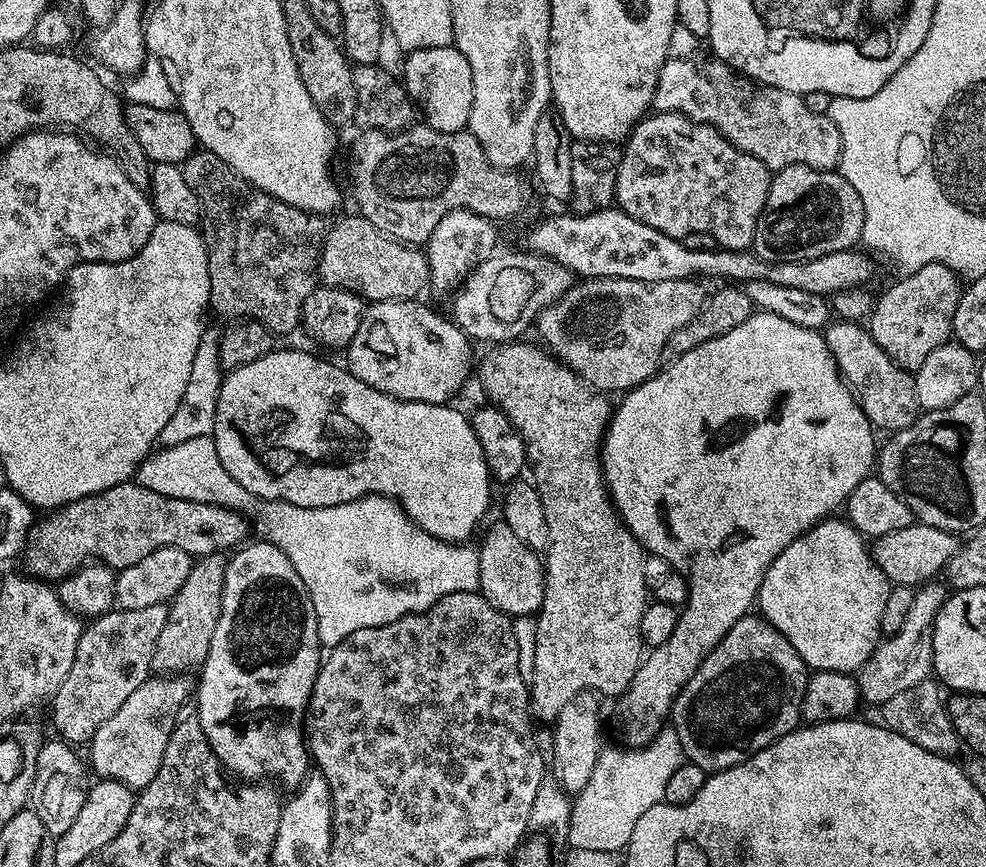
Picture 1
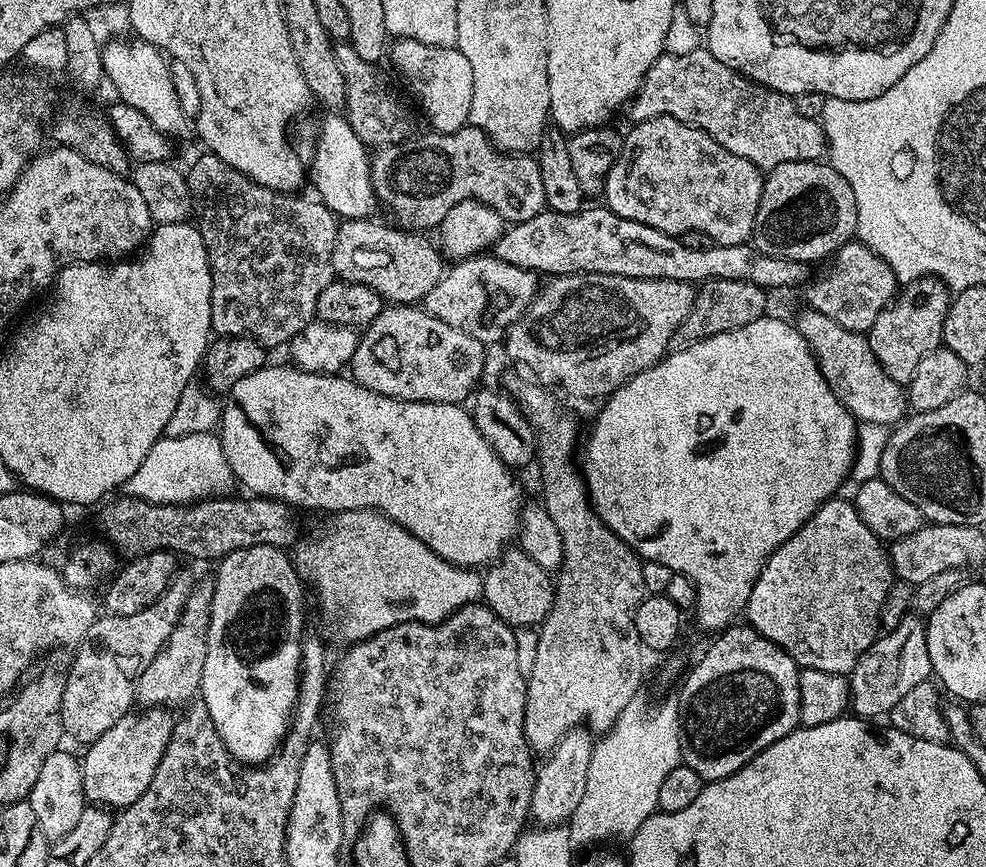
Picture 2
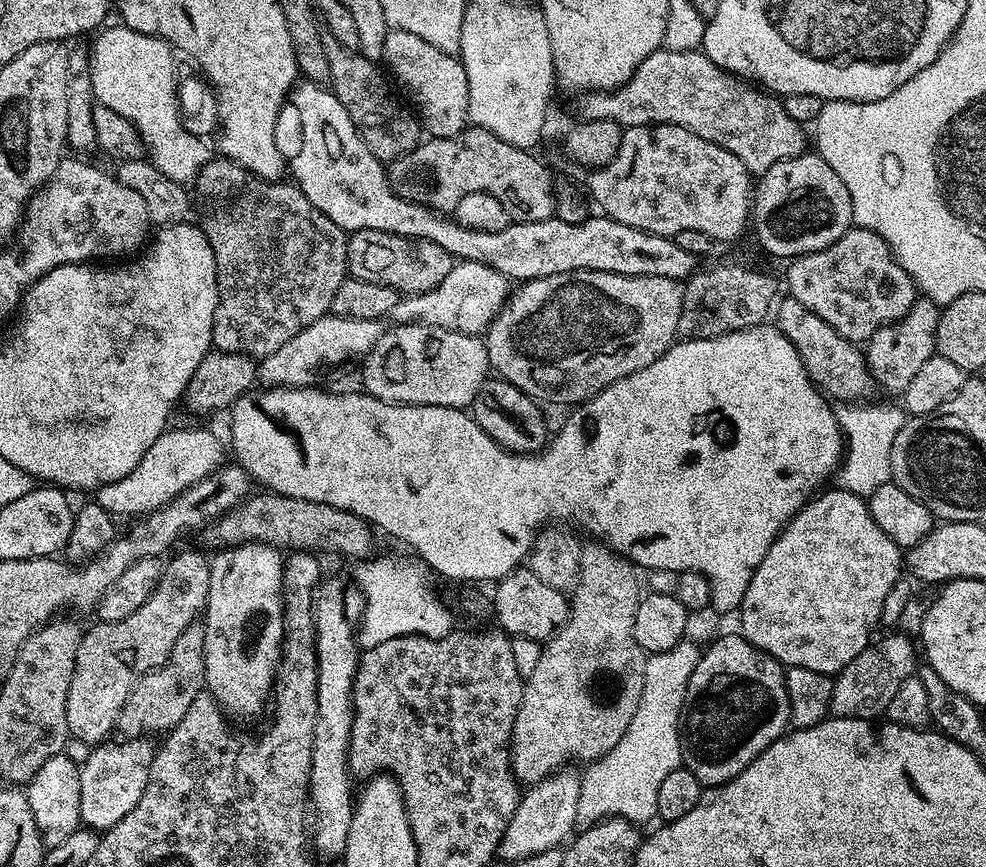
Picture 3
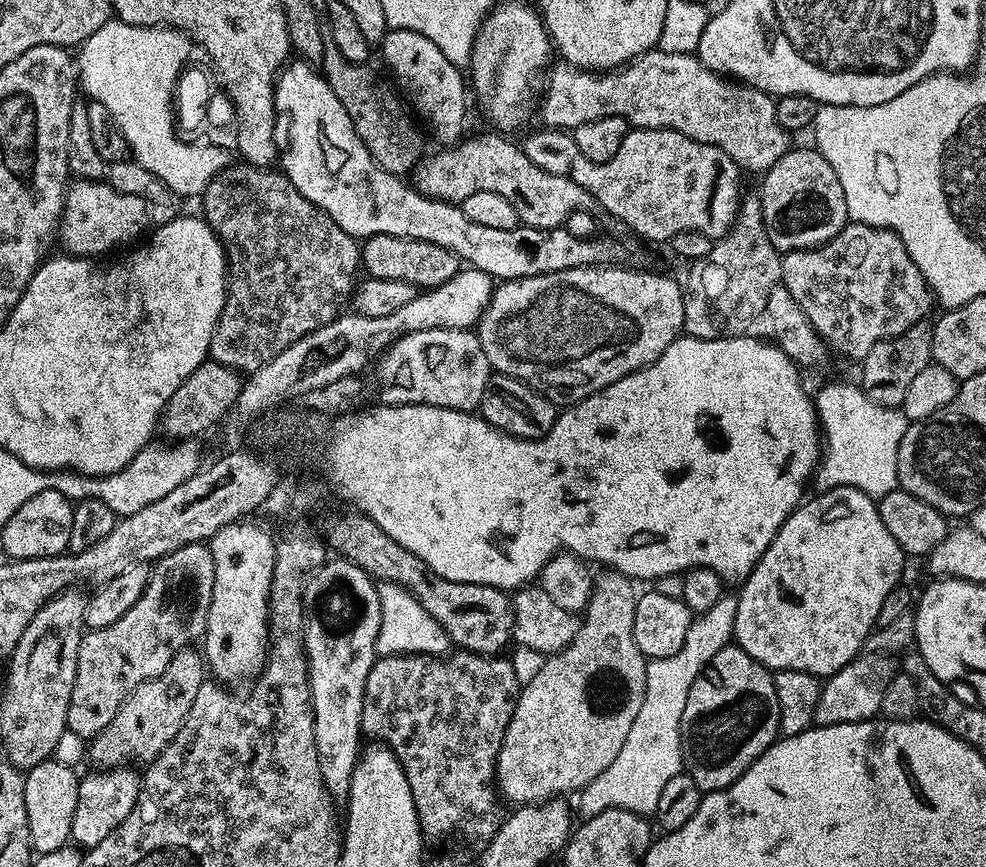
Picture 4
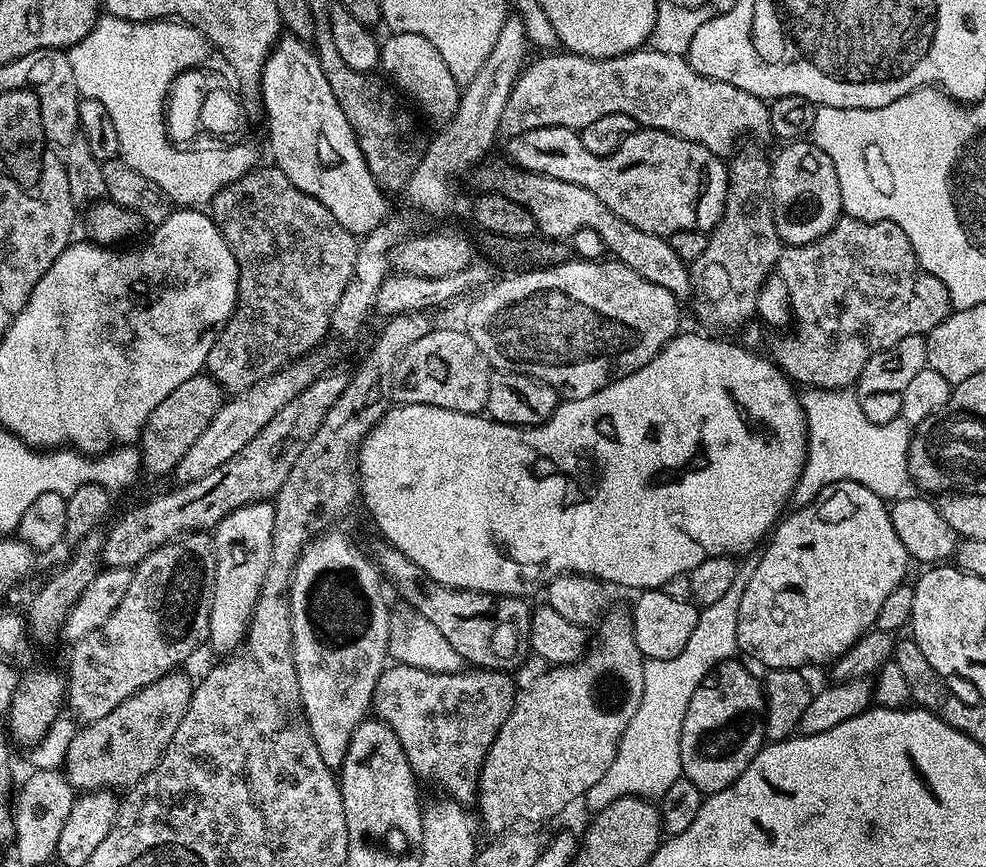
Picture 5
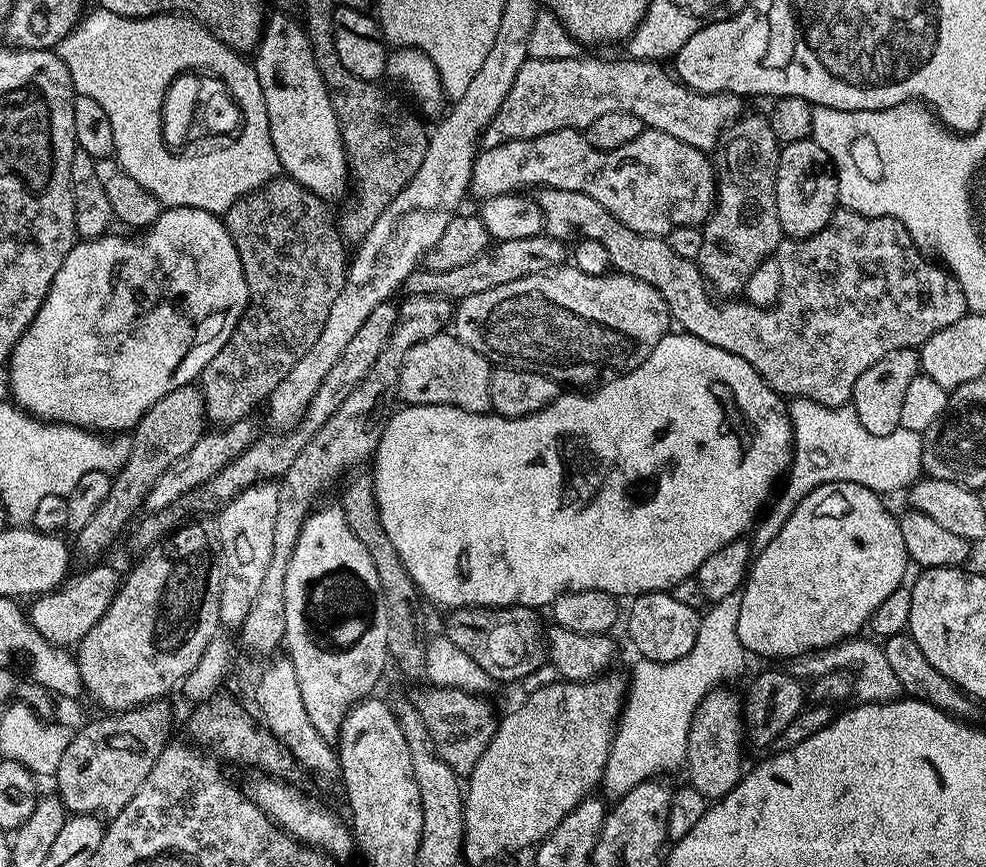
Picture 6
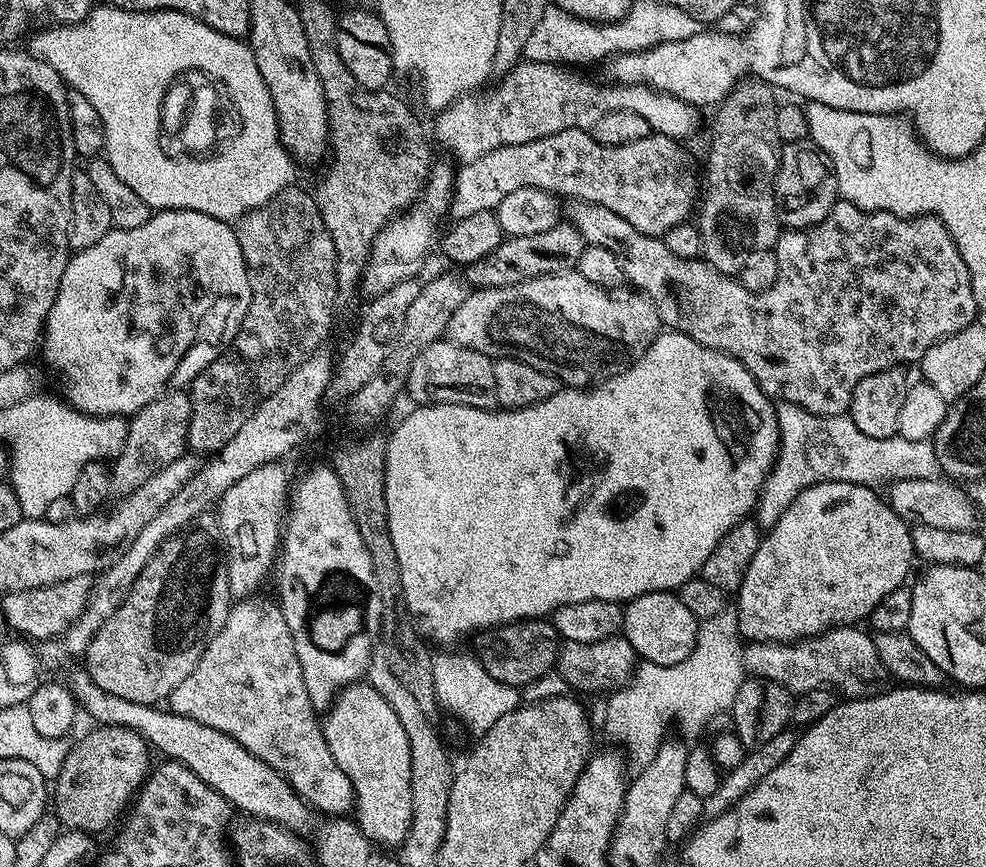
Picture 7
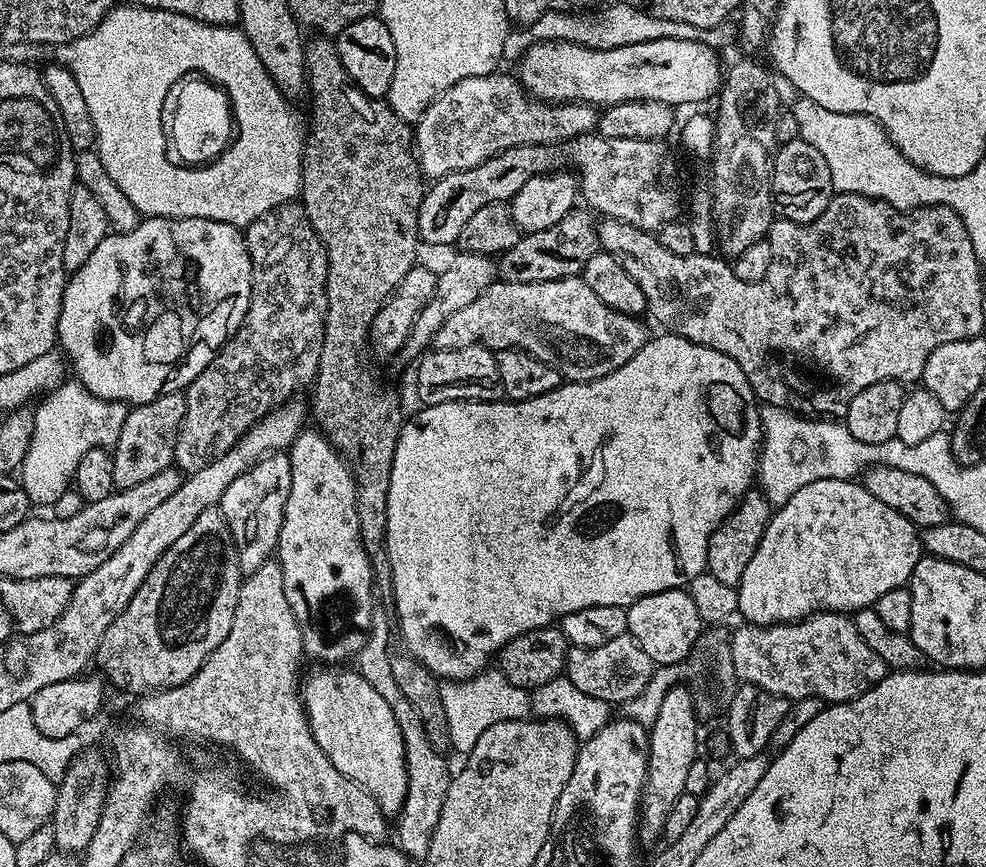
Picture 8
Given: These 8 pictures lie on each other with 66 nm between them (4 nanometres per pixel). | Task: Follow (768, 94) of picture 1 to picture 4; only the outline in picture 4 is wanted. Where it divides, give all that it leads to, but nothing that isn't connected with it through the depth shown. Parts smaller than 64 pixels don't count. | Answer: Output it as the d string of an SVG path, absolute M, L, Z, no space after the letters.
M653 50L646 52L642 56L637 56L635 60L611 70L585 70L576 68L573 64L557 63L557 68L553 67L547 73L548 85L544 88L544 101L540 104L540 116L544 119L545 125L561 130L571 130L582 126L582 122L594 122L594 118L606 118L607 116L620 116L628 121L632 128L669 128L670 130L678 130L682 134L686 134L690 138L694 138L698 142L706 142L710 146L718 146L726 154L730 154L730 158L734 163L739 164L741 169L757 174L763 174L768 171L770 166L774 166L774 162L778 162L778 158L782 158L782 154L786 154L790 150L790 132L783 128L778 122L778 114L775 113L776 100L769 96L767 92L751 88L749 84L737 82L731 78L725 78L719 72L712 72L706 65L700 63L699 56L686 53L666 53L661 50Z

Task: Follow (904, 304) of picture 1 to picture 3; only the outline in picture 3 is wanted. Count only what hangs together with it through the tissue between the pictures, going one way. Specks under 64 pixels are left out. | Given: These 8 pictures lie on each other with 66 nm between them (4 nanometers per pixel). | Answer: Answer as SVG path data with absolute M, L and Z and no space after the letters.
M918 298L901 320L882 326L866 342L868 368L872 379L888 392L902 394L910 386L910 378L918 374L918 369L936 352L936 331L941 305L927 298Z

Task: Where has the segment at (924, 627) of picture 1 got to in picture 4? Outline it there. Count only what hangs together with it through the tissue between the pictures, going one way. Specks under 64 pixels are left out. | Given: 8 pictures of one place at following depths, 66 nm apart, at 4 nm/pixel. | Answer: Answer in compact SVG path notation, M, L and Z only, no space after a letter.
M866 652L827 677L821 685L813 723L820 727L875 719L883 709L885 692L898 672L897 661L895 664L893 660L888 654Z

